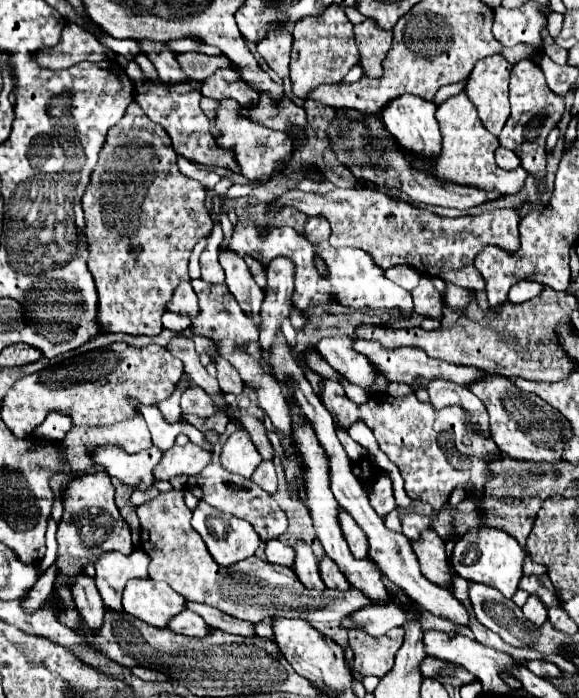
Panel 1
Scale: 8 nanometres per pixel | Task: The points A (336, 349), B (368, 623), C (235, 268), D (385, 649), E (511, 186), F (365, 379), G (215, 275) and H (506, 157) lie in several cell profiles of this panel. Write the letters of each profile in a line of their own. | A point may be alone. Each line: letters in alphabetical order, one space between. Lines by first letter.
A F
B
C
D
E
G
H

